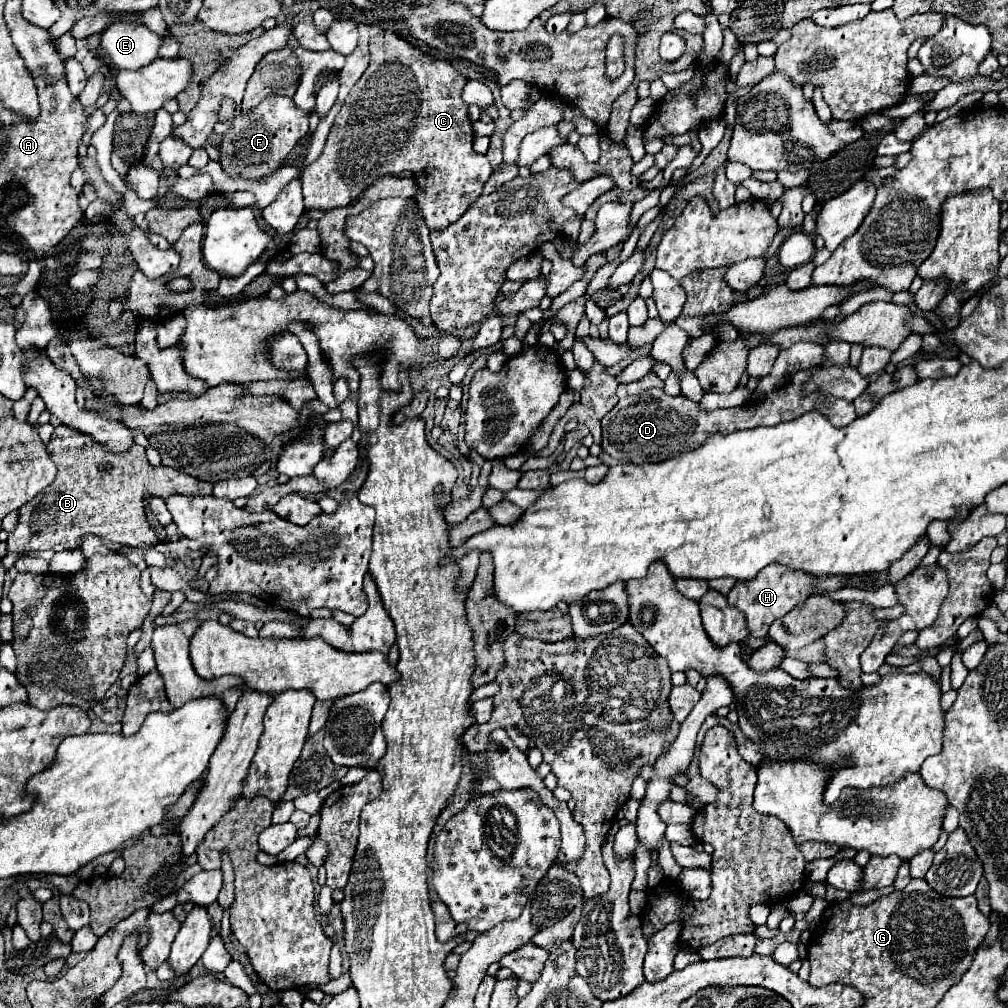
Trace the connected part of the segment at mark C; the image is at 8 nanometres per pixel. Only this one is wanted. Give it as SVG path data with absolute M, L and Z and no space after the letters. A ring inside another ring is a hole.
M381 30L377 36L371 38L369 42L369 52L371 52L371 62L369 62L369 68L365 70L365 74L355 82L353 90L349 92L341 112L337 114L335 122L333 122L333 128L327 136L327 142L325 142L325 148L321 152L321 156L311 162L305 172L301 174L301 182L303 182L303 198L305 198L305 208L307 210L321 210L321 212L327 212L327 210L333 210L333 208L339 208L339 206L347 206L351 204L365 188L369 188L375 180L379 180L379 176L387 176L387 174L393 174L393 176L401 176L403 172L411 172L413 174L413 180L415 180L415 200L417 204L423 208L423 218L427 220L427 226L431 230L435 228L445 228L447 224L459 220L459 216L469 208L471 202L475 202L479 196L481 196L481 190L483 190L483 184L487 182L489 174L493 172L489 160L483 156L483 154L477 154L473 150L473 130L471 130L471 120L469 120L469 114L467 114L467 104L461 100L461 90L463 90L463 84L467 82L467 78L463 74L459 74L449 62L445 60L435 60L431 58L429 54L421 52L419 48L411 46L407 40L401 40L397 34L393 34L391 30Z

